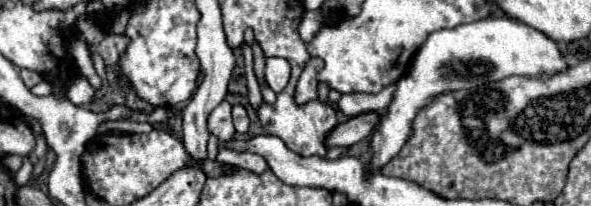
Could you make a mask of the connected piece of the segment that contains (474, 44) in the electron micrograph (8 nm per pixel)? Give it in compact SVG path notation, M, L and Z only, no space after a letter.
M488 17L474 23L458 25L454 29L434 31L426 43L416 51L408 73L396 83L394 101L386 109L380 125L376 127L370 141L370 161L366 163L366 173L376 175L380 169L398 155L404 147L416 113L430 103L436 95L444 91L458 91L476 87L478 83L492 83L510 75L538 77L542 73L560 73L566 71L568 63L564 61L556 41L552 41L542 31L536 31L516 19L506 17Z

